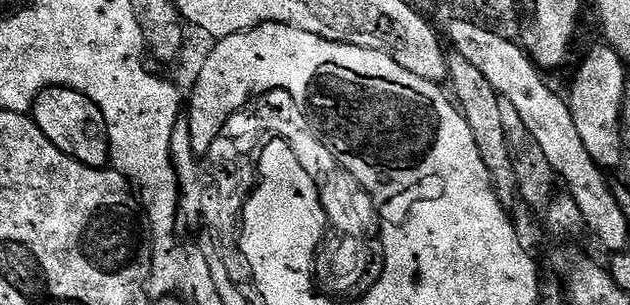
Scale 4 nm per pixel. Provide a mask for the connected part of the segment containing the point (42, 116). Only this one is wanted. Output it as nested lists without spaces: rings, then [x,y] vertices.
[[[43,89],[39,98],[33,103],[31,115],[33,121],[39,126],[39,130],[43,130],[43,134],[47,134],[47,138],[51,138],[51,142],[55,142],[55,146],[63,150],[63,154],[92,168],[104,168],[110,163],[107,122],[99,106],[95,106],[95,102],[91,102],[91,98],[87,98],[79,90]]]

